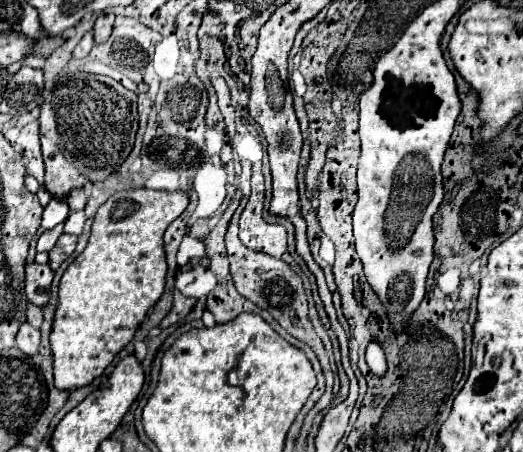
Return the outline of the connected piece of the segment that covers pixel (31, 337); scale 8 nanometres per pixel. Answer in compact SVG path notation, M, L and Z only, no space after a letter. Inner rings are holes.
M22 323L20 331L16 335L16 347L22 349L24 353L32 355L32 353L36 353L38 345L40 345L40 331L36 327L32 327L30 323Z

